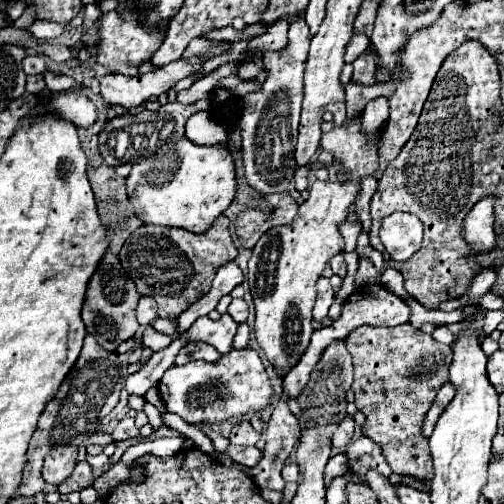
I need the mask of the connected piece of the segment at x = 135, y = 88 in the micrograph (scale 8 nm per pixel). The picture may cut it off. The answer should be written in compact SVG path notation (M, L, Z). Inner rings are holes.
M193 57L193 59L177 59L169 65L165 65L163 69L155 69L151 73L145 73L145 75L137 75L137 77L125 77L121 73L109 73L109 71L103 71L105 75L101 77L101 97L105 101L105 105L121 105L125 109L133 109L133 107L139 107L141 103L149 101L151 97L159 97L161 93L167 93L171 87L175 87L177 81L189 77L189 75L195 75L203 69L203 61L201 57Z

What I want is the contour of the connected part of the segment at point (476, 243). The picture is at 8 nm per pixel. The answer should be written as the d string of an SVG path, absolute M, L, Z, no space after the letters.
M493 197L481 199L465 217L463 237L471 245L471 249L481 255L495 247L495 233L493 233Z

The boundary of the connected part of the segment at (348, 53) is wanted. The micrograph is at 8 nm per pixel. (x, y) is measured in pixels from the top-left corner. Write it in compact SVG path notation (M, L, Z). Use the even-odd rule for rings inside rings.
M353 35L351 41L347 43L347 49L345 49L345 63L353 63L367 47L369 47L367 35Z

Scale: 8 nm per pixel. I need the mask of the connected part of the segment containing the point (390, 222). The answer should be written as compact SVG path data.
M393 212L383 219L379 236L391 259L407 261L420 249L423 224L411 213Z

